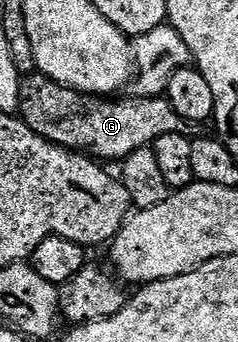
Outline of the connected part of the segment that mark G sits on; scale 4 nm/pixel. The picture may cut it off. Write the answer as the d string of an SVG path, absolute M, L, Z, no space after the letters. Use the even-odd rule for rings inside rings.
M30 74L20 83L18 112L20 119L33 132L40 134L52 144L81 152L99 161L121 162L132 150L149 148L164 134L184 134L193 137L195 125L189 124L176 110L172 110L169 100L162 96L134 96L130 100L122 98L99 98L78 92L75 88L65 88L52 78L41 74Z

